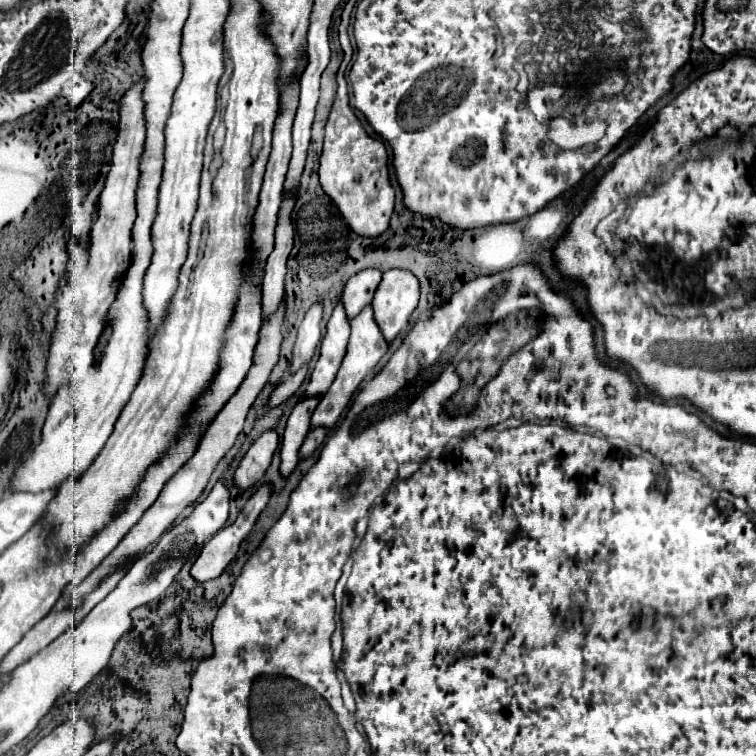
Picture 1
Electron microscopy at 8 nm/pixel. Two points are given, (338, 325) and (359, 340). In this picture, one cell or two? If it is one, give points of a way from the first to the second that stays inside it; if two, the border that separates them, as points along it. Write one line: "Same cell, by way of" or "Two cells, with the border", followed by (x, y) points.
Two cells, with the border (320, 396), (324, 395), (330, 388), (346, 354), (351, 335), (350, 320)

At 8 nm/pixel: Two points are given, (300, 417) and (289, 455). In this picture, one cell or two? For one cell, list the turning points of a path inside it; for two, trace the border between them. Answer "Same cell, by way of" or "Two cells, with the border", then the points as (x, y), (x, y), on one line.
Same cell, by way of (291, 436)

